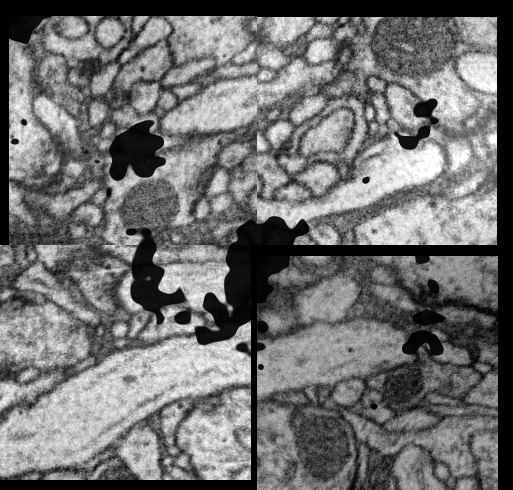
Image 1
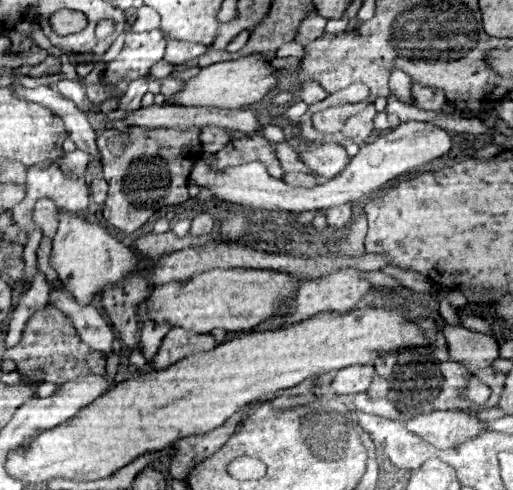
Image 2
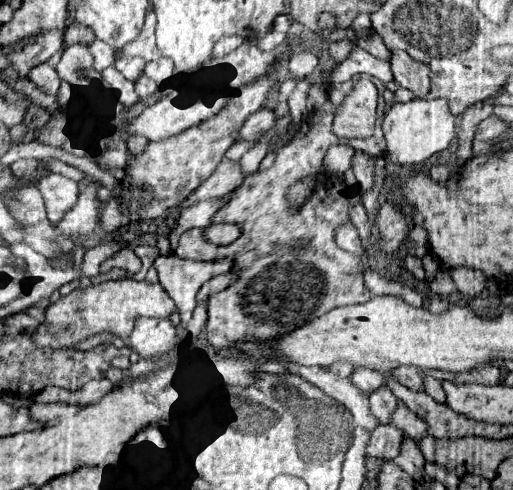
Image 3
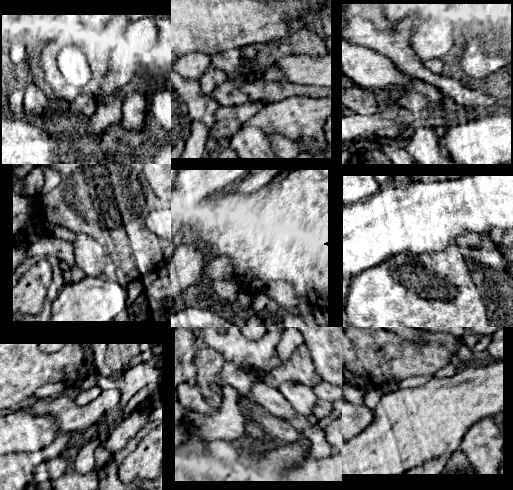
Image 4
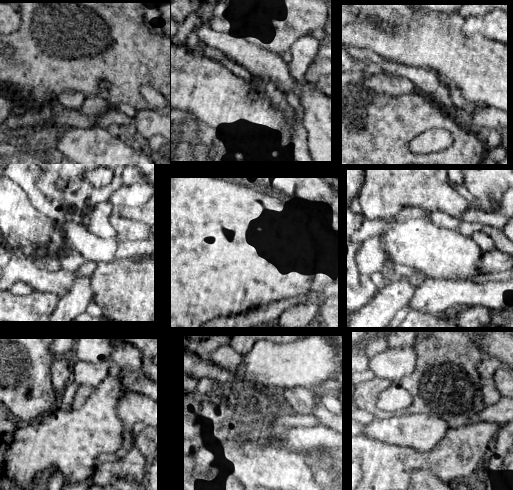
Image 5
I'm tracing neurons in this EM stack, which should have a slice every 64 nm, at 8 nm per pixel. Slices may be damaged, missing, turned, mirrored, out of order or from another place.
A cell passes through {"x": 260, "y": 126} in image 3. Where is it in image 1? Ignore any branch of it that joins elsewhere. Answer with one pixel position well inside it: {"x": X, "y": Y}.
{"x": 233, "y": 155}

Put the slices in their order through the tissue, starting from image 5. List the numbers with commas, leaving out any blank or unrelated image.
5, 2, 1, 4, 3

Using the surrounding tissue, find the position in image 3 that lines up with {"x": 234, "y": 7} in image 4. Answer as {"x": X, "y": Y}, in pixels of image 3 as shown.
{"x": 406, "y": 324}

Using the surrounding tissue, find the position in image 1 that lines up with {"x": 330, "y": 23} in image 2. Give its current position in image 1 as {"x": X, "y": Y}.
{"x": 321, "y": 36}

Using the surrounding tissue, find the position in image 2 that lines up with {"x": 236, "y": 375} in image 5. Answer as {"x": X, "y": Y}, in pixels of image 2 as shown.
{"x": 285, "y": 200}

